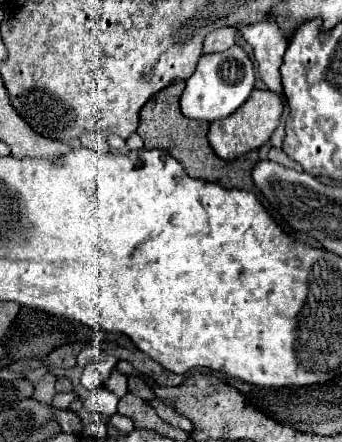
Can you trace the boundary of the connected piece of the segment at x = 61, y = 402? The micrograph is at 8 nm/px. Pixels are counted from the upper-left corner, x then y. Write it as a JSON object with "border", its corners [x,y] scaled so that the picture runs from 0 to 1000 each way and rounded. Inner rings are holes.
{"border":[[[161,889],[143,916],[149,916],[155,925],[202,925],[202,912],[208,912],[219,898],[225,898],[219,889]]]}

